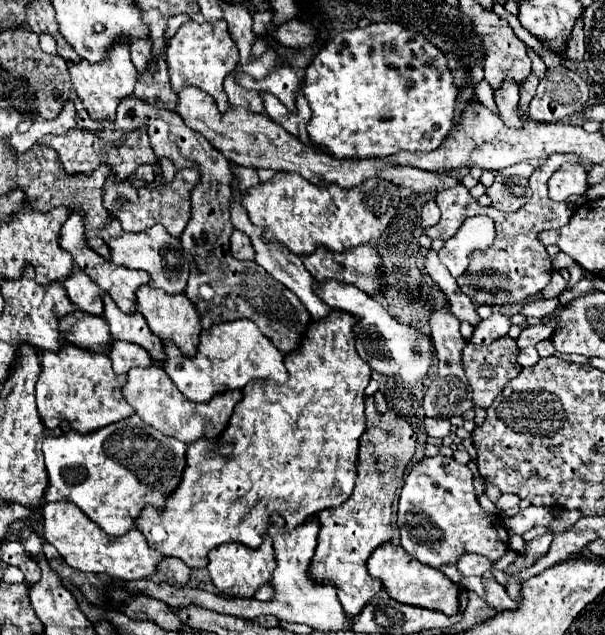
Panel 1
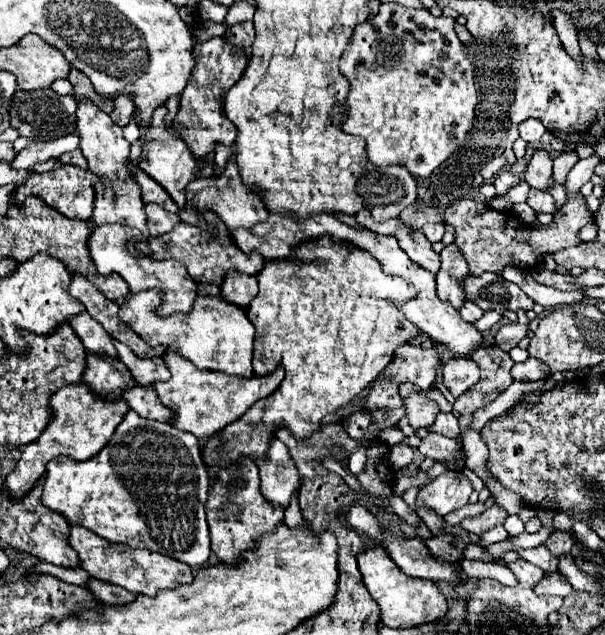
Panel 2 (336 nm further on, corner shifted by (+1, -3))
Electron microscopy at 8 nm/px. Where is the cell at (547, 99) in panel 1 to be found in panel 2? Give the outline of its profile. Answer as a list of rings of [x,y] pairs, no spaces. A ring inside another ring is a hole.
[[[527,119],[527,121],[519,123],[519,135],[521,135],[521,139],[525,139],[527,143],[539,141],[543,133],[545,133],[545,127],[543,127],[539,121],[535,121],[535,119]]]

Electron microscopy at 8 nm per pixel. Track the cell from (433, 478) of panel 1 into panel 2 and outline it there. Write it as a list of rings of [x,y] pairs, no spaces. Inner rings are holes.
[[[447,471],[421,487],[415,505],[429,507],[437,515],[445,517],[451,511],[467,505],[471,493],[471,481],[461,471]]]

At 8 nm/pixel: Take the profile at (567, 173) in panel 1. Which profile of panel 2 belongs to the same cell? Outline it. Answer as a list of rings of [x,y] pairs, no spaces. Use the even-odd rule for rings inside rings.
[[[531,189],[527,203],[537,211],[537,213],[553,213],[555,211],[555,199],[549,191],[541,189]]]

